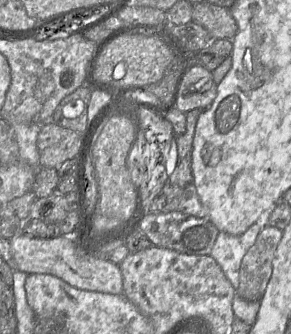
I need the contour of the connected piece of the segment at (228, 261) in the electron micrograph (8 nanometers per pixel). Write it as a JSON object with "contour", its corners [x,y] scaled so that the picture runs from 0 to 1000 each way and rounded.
{"contour":[[[904,662],[880,665],[835,701],[818,707],[753,695],[742,713],[722,763],[753,790],[808,868],[825,850],[825,796],[832,775],[876,728],[907,674],[914,671]]]}

